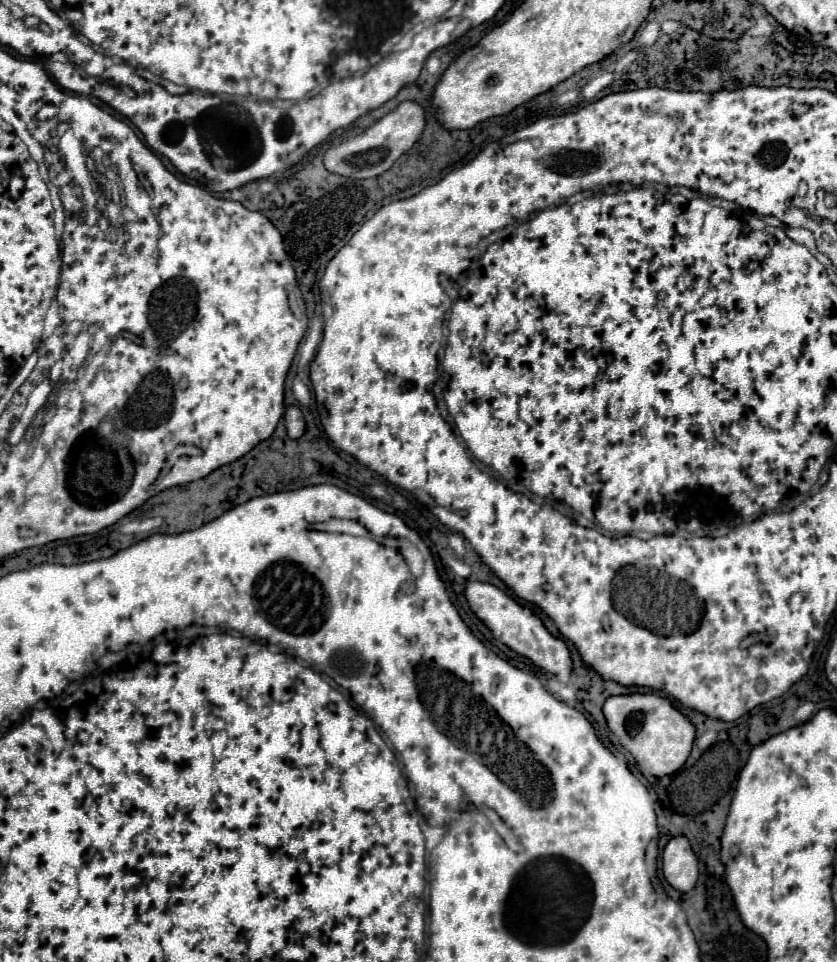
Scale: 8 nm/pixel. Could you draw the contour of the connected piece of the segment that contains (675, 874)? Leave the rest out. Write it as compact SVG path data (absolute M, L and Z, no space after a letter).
M673 837L663 851L663 875L673 889L687 893L699 879L699 861L687 837Z

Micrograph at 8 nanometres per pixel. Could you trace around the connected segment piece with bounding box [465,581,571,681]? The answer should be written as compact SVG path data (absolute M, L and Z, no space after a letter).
M467 581L465 599L469 601L469 607L473 609L473 613L489 627L489 631L493 633L495 639L499 639L501 643L511 647L515 653L531 659L537 667L553 673L557 679L561 679L561 681L569 679L569 675L571 675L571 655L569 655L567 645L561 639L553 637L543 627L541 619L529 607L517 603L513 597L509 597L507 593L503 593L495 585L481 583L481 581Z

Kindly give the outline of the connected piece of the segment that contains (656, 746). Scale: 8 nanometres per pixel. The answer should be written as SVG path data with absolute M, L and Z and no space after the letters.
M641 693L609 697L603 705L603 715L609 729L615 733L619 743L635 757L638 769L645 776L673 775L682 769L691 753L695 727L685 715L671 707L669 699Z

